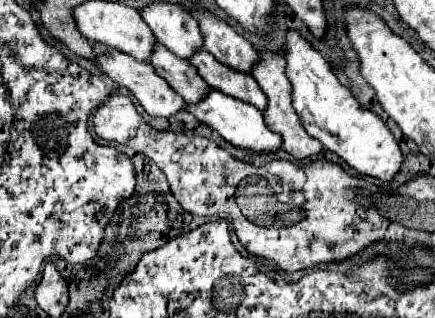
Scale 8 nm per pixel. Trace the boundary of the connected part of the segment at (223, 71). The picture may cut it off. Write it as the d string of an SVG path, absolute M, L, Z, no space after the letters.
M200 50L192 56L190 64L198 70L198 74L210 84L210 88L224 92L226 96L238 98L242 102L248 102L252 106L256 106L258 110L266 110L268 100L266 94L260 90L258 82L250 76L250 74L242 74L232 70L230 66L220 64L214 56L210 56L210 52Z

